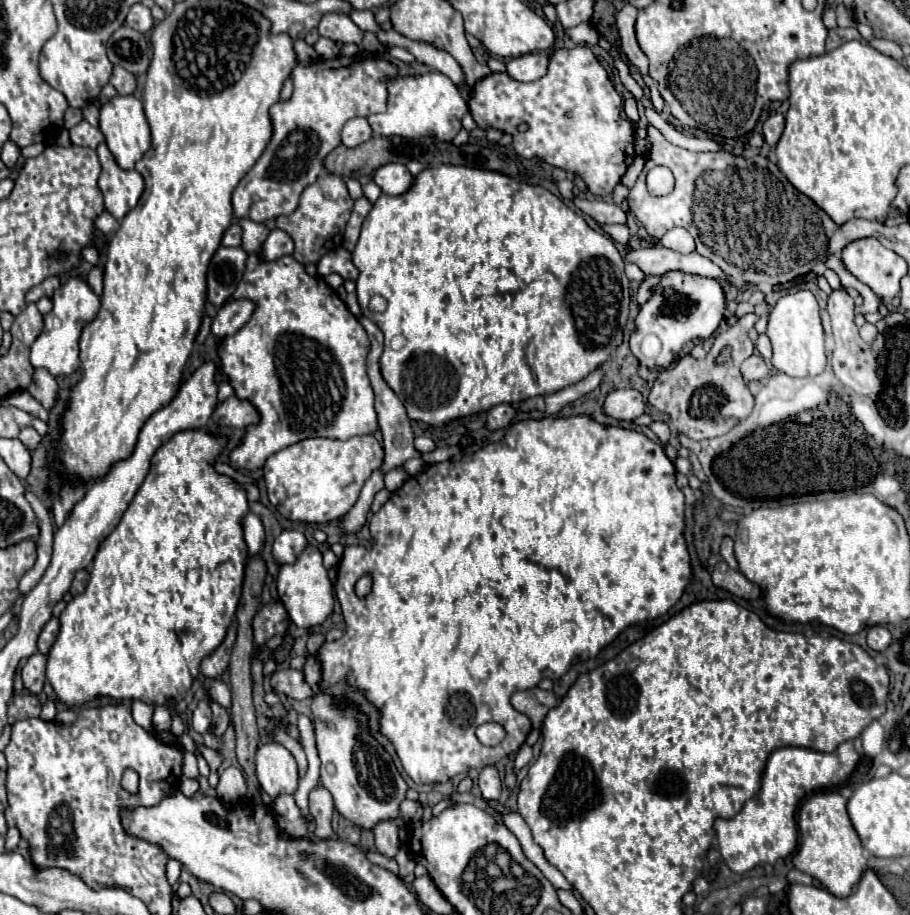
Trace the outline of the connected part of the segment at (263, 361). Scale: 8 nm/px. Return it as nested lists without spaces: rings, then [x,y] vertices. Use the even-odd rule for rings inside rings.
[[[241,219],[239,225],[243,227],[241,247],[249,253],[249,259],[233,299],[253,299],[257,301],[257,309],[243,329],[221,341],[217,353],[221,359],[221,369],[235,389],[235,397],[249,401],[257,409],[259,421],[245,429],[241,445],[229,453],[229,465],[233,469],[253,473],[263,469],[267,457],[273,453],[309,437],[349,439],[355,435],[373,435],[379,425],[373,407],[375,393],[367,377],[369,337],[363,325],[339,299],[339,295],[323,281],[323,277],[309,277],[305,267],[297,263],[295,257],[287,255],[273,263],[259,259],[261,245],[269,235],[269,229],[263,223]]]

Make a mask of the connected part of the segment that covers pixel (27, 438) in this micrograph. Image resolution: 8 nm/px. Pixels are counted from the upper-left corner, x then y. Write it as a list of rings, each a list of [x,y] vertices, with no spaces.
[[[26,427],[19,433],[18,438],[27,447],[35,449],[41,442],[41,436],[33,427]]]

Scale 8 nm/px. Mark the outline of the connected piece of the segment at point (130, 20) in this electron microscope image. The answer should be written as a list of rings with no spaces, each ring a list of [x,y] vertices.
[[[141,3],[133,5],[133,7],[129,9],[129,15],[127,15],[127,19],[125,19],[125,25],[131,27],[131,29],[137,29],[137,31],[141,31],[141,33],[151,31],[151,29],[153,29],[151,11],[149,11],[145,5],[141,5]]]

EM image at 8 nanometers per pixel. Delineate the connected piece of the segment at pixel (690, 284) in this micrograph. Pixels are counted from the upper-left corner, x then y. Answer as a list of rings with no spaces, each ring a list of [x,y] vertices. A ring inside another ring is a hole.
[[[667,271],[661,279],[661,285],[655,289],[655,295],[641,307],[635,319],[635,331],[631,333],[629,345],[639,363],[645,363],[651,371],[663,371],[671,367],[675,361],[685,357],[695,345],[703,343],[713,335],[713,331],[723,321],[725,313],[725,295],[717,279],[707,279],[701,275],[691,275],[683,271]]]

